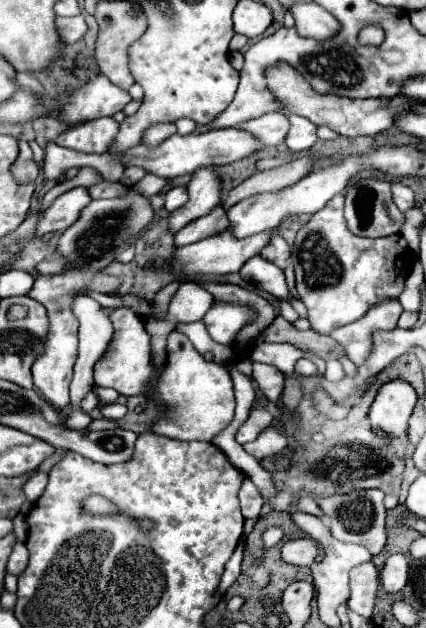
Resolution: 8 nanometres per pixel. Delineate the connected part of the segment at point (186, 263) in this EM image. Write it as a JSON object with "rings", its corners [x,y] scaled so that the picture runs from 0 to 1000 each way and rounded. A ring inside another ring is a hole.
{"rings":[[[533,361],[523,371],[509,371],[505,377],[486,377],[477,384],[420,393],[411,400],[406,432],[439,435],[439,438],[467,438],[467,435],[481,435],[481,438],[528,438],[528,435],[561,432],[575,422],[580,412],[589,412],[589,409],[613,403],[617,390],[627,390],[627,384],[636,384],[636,371],[646,371],[646,368],[655,368],[655,361],[617,368],[617,371],[603,371],[603,374],[589,374],[589,377],[575,377],[575,381],[556,381],[542,371],[542,361]]]}

